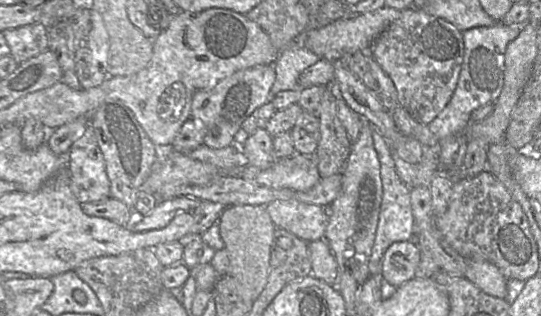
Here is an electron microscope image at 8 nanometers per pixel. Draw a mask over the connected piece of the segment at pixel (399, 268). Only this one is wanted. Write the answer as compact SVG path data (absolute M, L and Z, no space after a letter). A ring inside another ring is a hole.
M415 240L392 243L384 253L381 275L395 287L399 287L415 277L421 252Z

